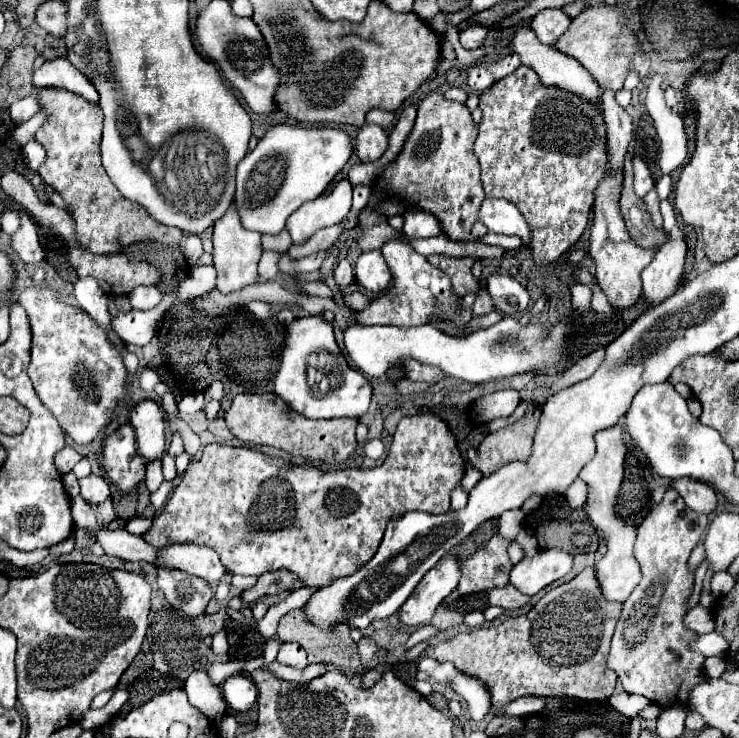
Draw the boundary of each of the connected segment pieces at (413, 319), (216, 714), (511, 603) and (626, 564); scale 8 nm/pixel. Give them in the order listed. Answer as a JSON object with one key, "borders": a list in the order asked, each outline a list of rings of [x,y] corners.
{"borders":[[[[397,237],[393,241],[385,241],[381,247],[381,253],[393,273],[395,287],[387,295],[377,295],[369,307],[365,307],[359,313],[359,323],[363,325],[399,325],[399,327],[411,327],[411,325],[425,325],[429,317],[443,317],[445,321],[451,321],[457,327],[463,327],[471,319],[471,311],[465,309],[461,313],[455,313],[455,307],[459,303],[459,297],[453,295],[449,279],[433,267],[423,255],[419,255],[409,241]]],[[[193,671],[189,679],[185,681],[185,691],[189,697],[189,703],[197,707],[199,711],[207,713],[213,721],[219,719],[225,713],[225,699],[221,695],[221,687],[213,685],[207,677],[207,671]]],[[[507,583],[505,587],[493,587],[493,589],[487,589],[485,593],[485,601],[489,605],[499,605],[503,609],[517,609],[517,607],[523,607],[527,605],[527,601],[531,597],[519,593],[511,583]]],[[[617,423],[615,427],[609,427],[607,431],[599,431],[595,435],[597,441],[597,453],[595,457],[581,469],[579,477],[589,485],[589,497],[587,497],[587,515],[595,529],[603,531],[603,539],[607,543],[607,553],[601,561],[595,563],[597,579],[601,583],[601,591],[607,599],[623,603],[635,585],[641,581],[641,569],[637,559],[633,557],[633,543],[635,543],[635,527],[617,513],[617,495],[623,481],[623,461],[625,461],[625,433],[623,425]]]]}

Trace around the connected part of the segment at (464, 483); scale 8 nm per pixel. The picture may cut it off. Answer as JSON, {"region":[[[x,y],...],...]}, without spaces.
{"region":[[[469,467],[467,471],[465,471],[465,475],[463,475],[463,479],[461,479],[461,487],[469,493],[477,483],[479,483],[479,479],[481,479],[483,475],[475,469],[475,467]]]}

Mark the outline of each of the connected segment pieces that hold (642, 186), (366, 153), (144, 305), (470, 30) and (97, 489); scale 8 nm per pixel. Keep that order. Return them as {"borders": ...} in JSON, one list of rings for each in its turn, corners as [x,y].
{"borders":[[[[641,159],[633,161],[633,169],[635,169],[635,195],[637,197],[645,197],[653,189],[651,173],[649,173],[647,165]]],[[[365,123],[355,137],[355,153],[361,159],[361,163],[377,161],[385,151],[387,151],[387,133],[377,125]]],[[[137,287],[131,295],[129,295],[129,301],[131,301],[131,307],[135,309],[153,309],[161,303],[163,295],[157,287]]],[[[473,25],[473,27],[467,27],[465,31],[461,31],[459,33],[459,39],[461,39],[461,45],[465,49],[477,49],[477,47],[481,47],[485,35],[487,35],[487,29],[485,27]]],[[[99,475],[83,477],[83,479],[79,479],[79,485],[81,485],[81,497],[87,499],[91,505],[103,503],[111,493],[109,491],[109,483]]]]}

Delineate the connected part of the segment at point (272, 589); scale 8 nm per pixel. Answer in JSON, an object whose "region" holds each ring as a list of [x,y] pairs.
{"region":[[[271,571],[267,575],[261,575],[251,589],[243,591],[241,601],[251,607],[267,593],[283,593],[283,591],[293,591],[299,587],[303,587],[303,583],[299,583],[299,579],[291,575],[291,571]]]}

